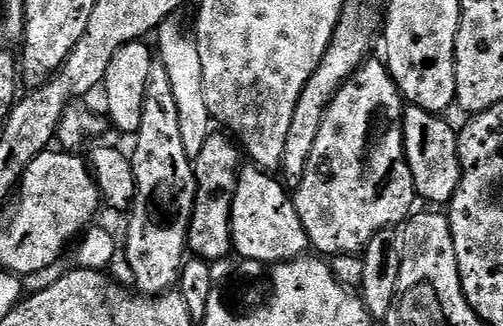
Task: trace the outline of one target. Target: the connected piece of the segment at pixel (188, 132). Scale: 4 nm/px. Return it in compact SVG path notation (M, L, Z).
M171 19L165 21L163 25L158 26L156 30L156 38L158 37L158 49L156 45L156 53L160 58L160 62L167 69L169 82L172 83L172 92L176 95L176 104L179 107L179 117L180 117L180 130L181 130L181 138L184 139L184 151L188 151L188 155L193 159L196 155L200 155L200 147L204 147L204 139L208 139L208 135L212 132L212 118L210 116L210 112L208 111L208 107L204 103L204 71L200 71L200 51L198 50L198 45L194 42L193 36L189 32L186 33L182 30L182 25L178 22L178 19Z

